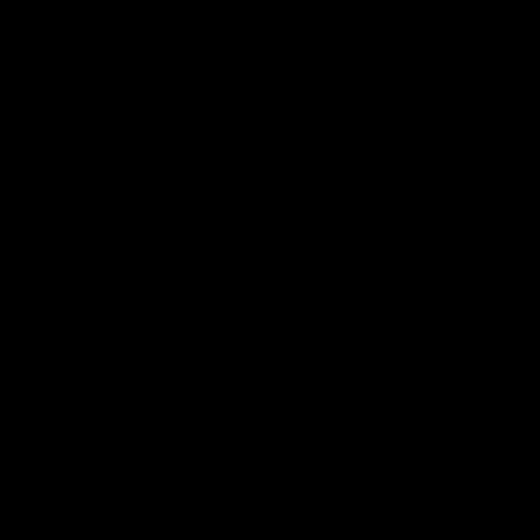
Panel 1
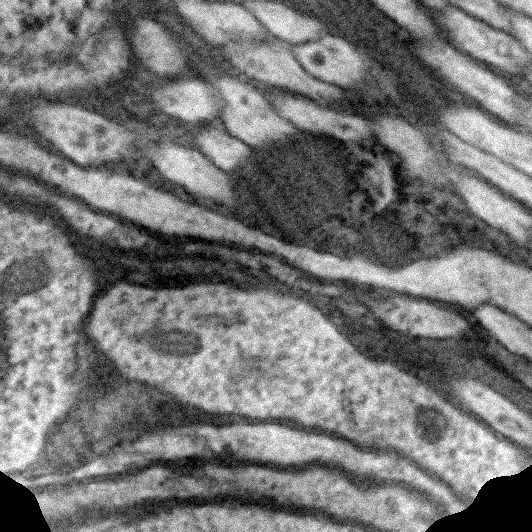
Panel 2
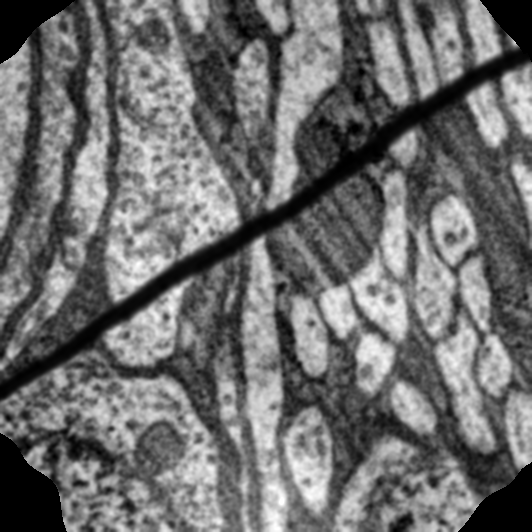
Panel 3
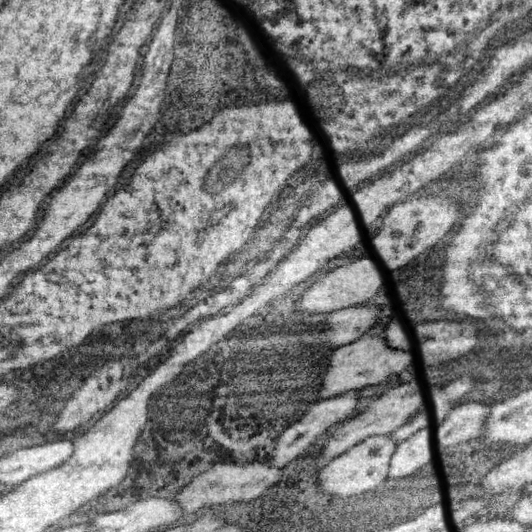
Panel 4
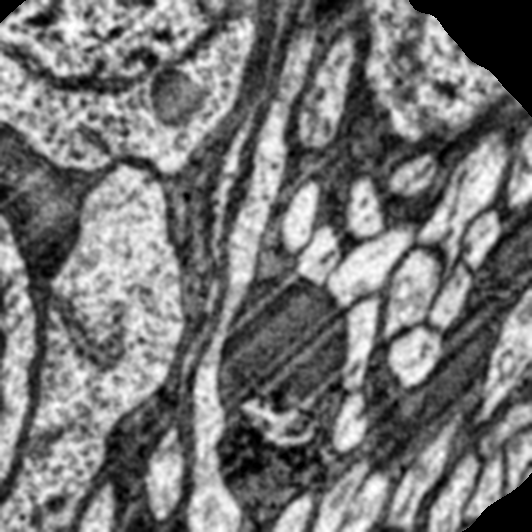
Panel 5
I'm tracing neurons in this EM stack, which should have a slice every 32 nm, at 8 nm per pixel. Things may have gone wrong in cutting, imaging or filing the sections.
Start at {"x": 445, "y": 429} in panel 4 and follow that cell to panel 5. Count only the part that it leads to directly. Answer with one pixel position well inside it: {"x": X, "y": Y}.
{"x": 483, "y": 237}

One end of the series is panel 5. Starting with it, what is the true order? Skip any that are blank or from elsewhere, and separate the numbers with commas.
5, 3, 2, 4

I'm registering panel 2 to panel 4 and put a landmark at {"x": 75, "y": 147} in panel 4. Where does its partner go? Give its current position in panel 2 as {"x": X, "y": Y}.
{"x": 228, "y": 474}

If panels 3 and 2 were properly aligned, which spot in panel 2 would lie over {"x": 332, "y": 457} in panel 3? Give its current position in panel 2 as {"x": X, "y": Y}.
{"x": 79, "y": 108}

